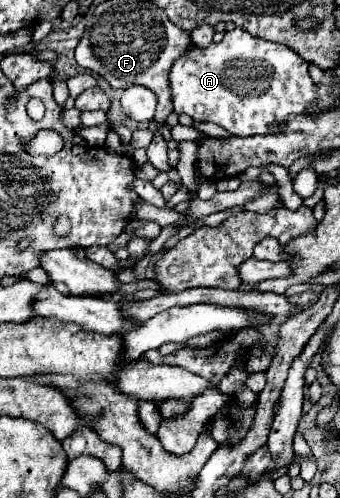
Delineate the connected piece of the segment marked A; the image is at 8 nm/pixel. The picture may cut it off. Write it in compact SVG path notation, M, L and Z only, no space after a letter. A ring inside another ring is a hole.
M237 26L235 30L225 32L223 42L211 42L207 48L191 46L187 54L179 56L173 62L169 72L173 110L177 114L187 114L193 120L213 122L233 136L267 134L269 124L283 124L289 116L305 114L313 106L315 84L309 78L307 66L309 64L303 62L303 58L299 58L299 54L295 54L293 50L287 50L287 46L265 42Z

